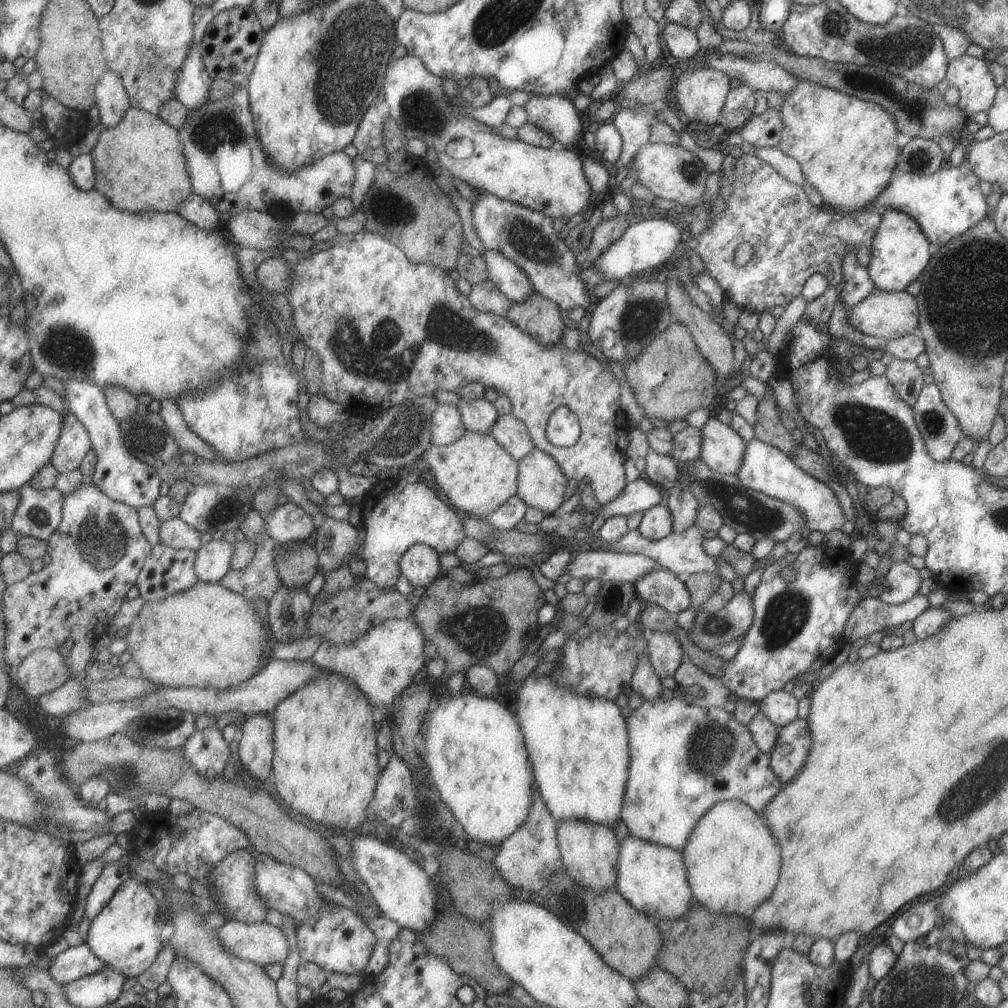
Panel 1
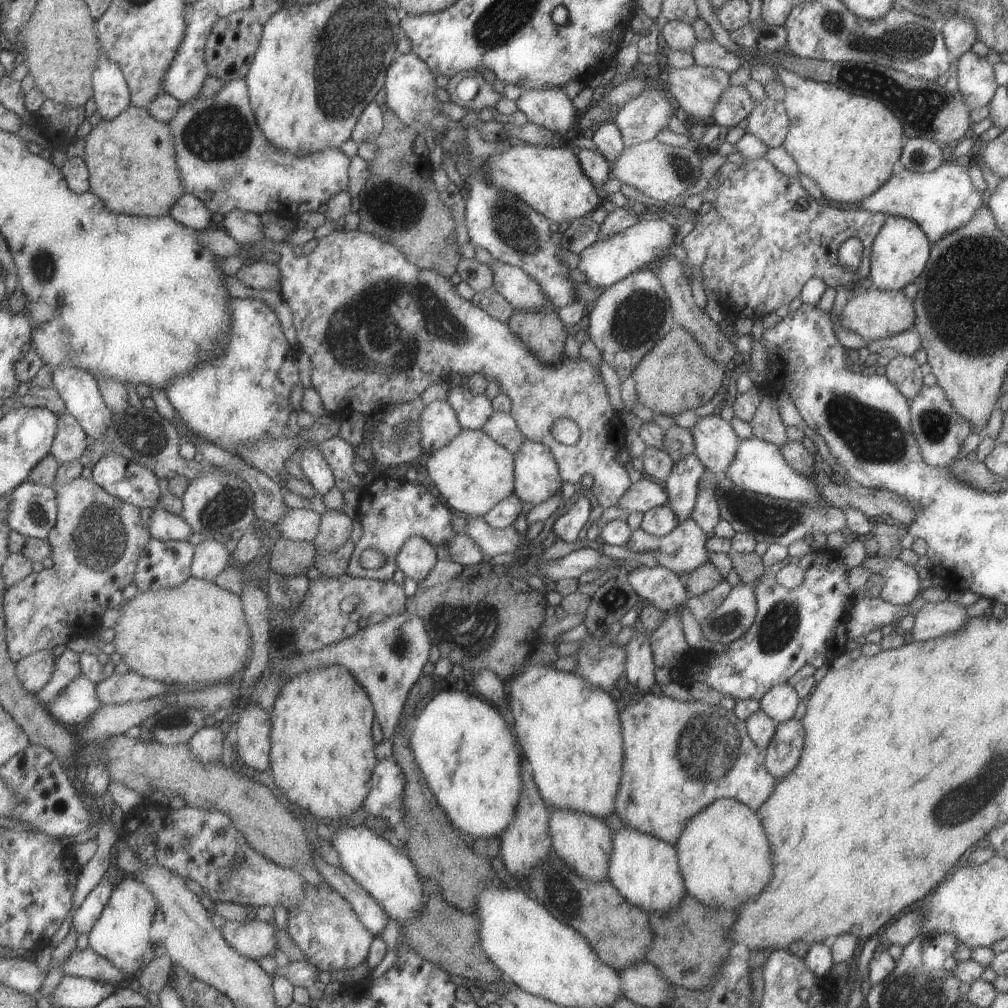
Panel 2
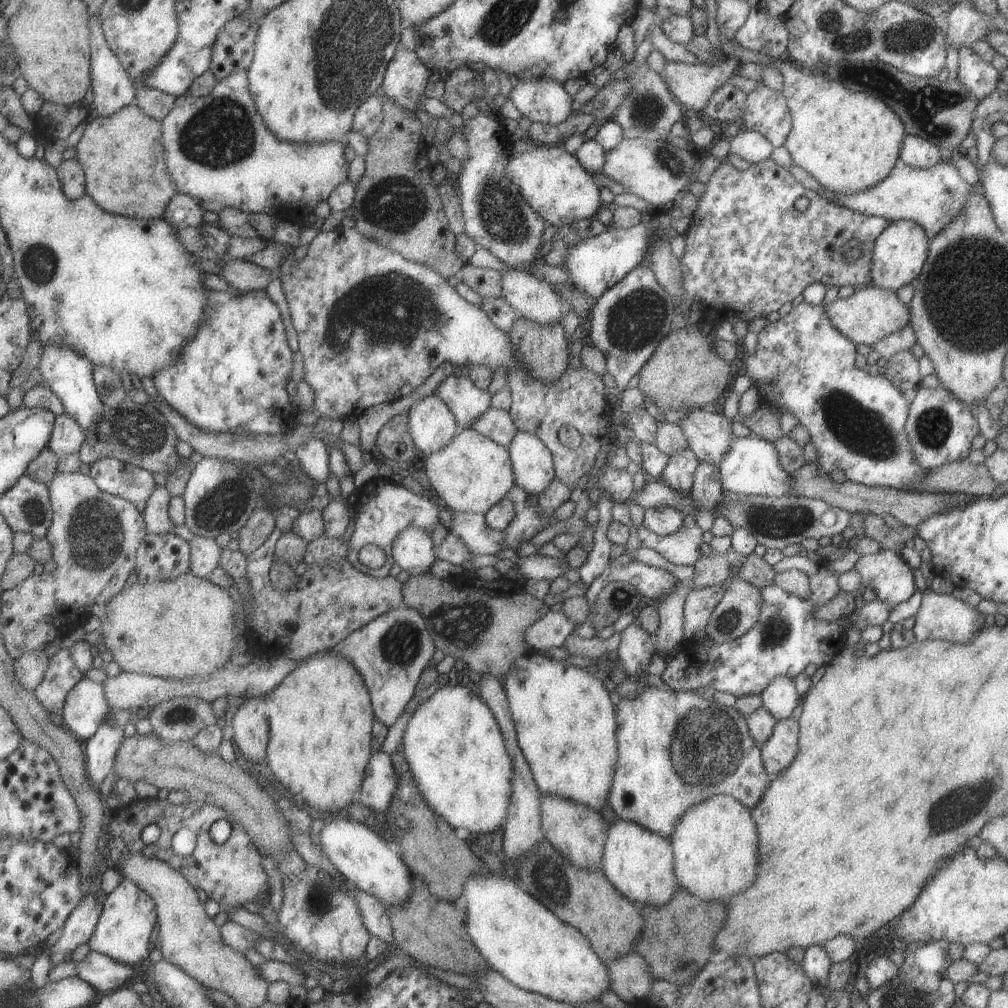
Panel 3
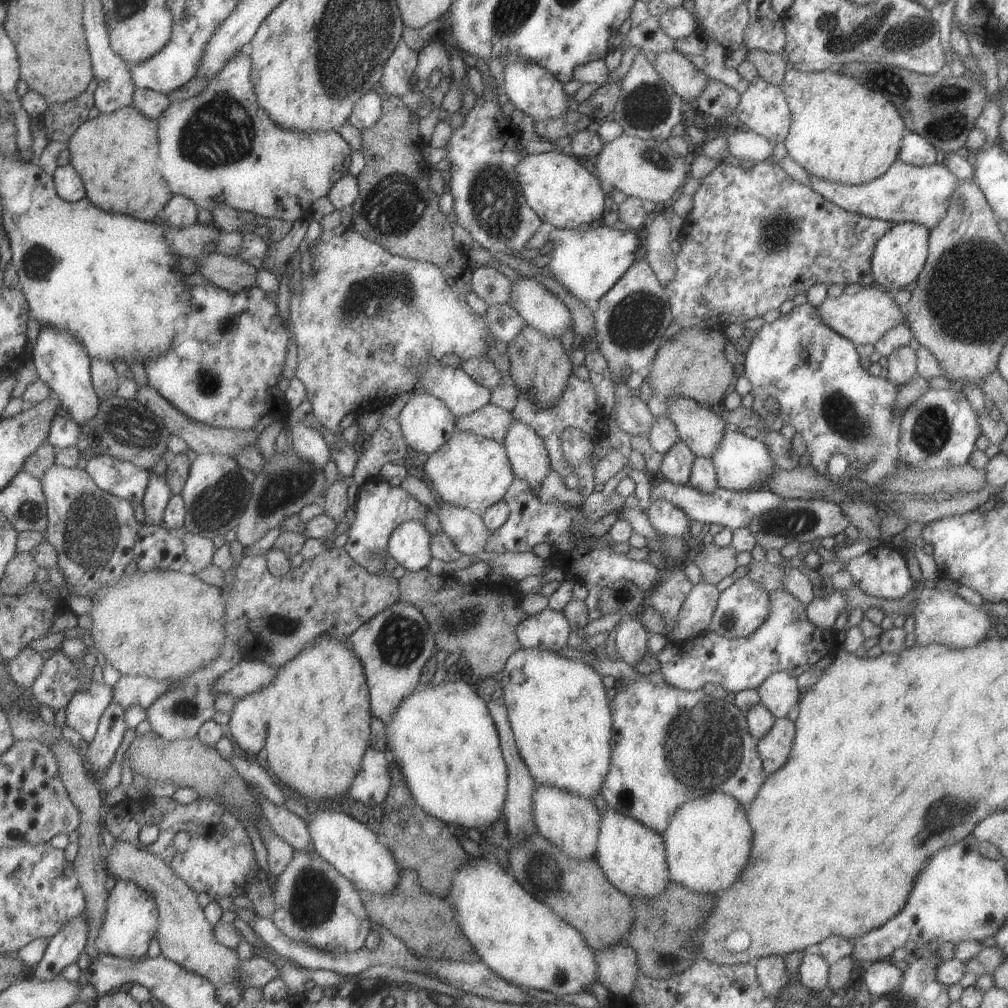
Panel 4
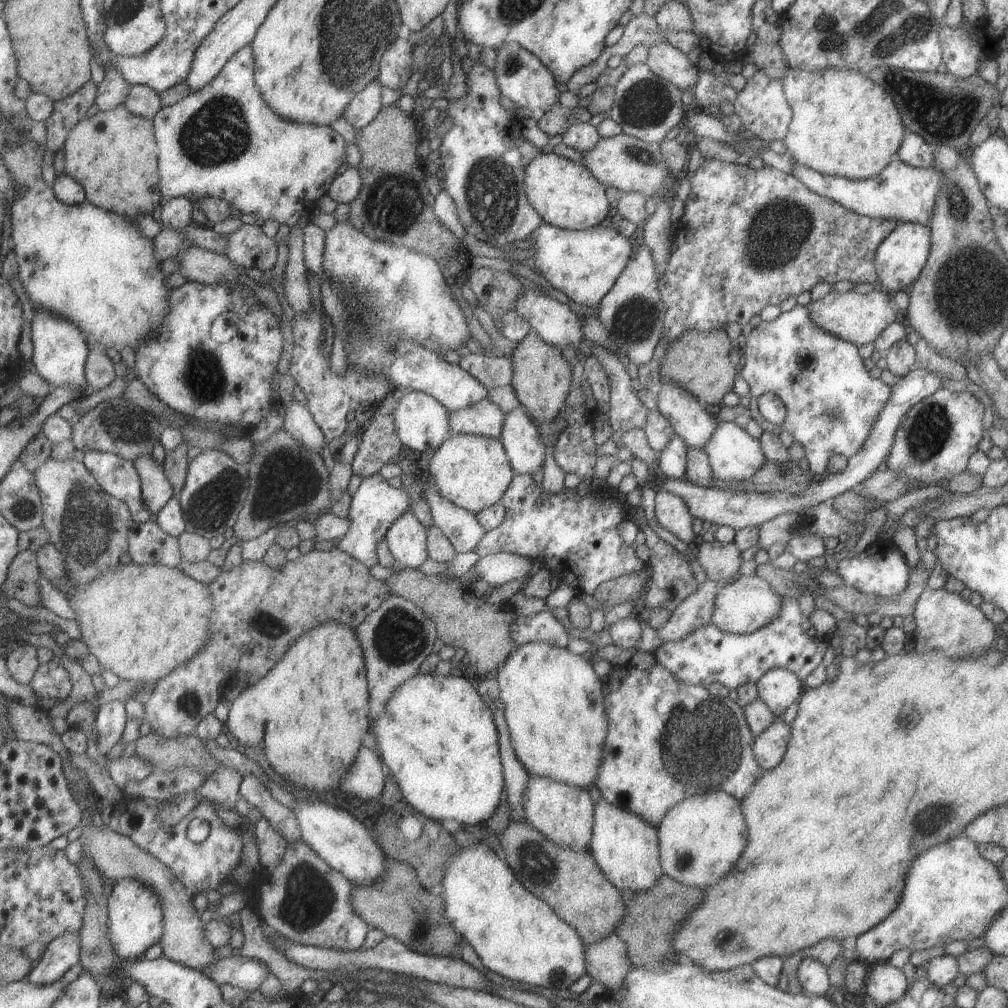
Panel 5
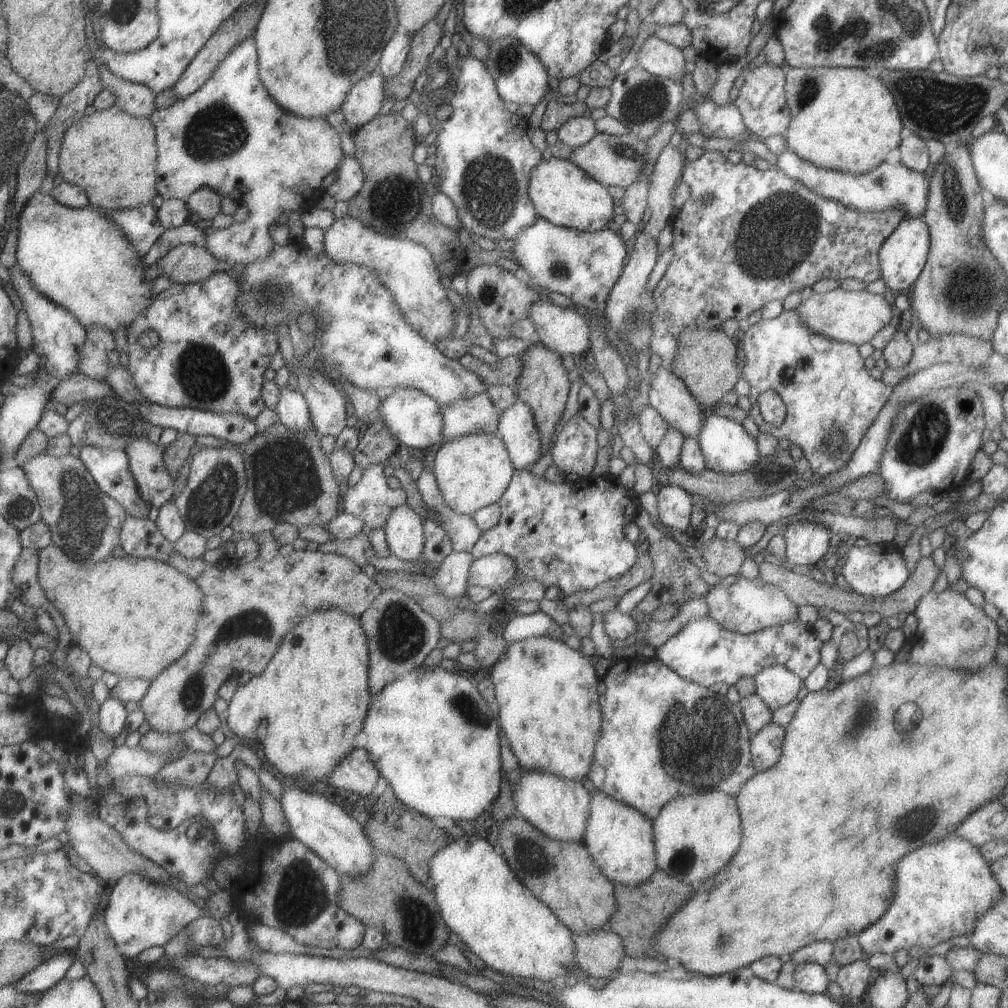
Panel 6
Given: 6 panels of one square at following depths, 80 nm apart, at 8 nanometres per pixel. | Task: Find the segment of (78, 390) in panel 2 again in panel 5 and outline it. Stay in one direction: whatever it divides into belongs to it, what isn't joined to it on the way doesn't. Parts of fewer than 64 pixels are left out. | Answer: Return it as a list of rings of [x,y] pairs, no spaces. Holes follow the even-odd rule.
[[[35,308],[30,329],[32,338],[31,368],[51,387],[72,386],[85,389],[85,396],[89,395],[90,391],[88,391],[84,375],[84,364],[89,348],[81,331],[72,322],[44,310],[37,311]]]

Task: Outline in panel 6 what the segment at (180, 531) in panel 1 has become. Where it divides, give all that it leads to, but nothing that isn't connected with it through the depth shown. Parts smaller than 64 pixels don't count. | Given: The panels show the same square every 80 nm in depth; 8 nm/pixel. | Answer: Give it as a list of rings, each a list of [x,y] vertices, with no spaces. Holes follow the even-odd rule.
[[[141,437],[131,439],[124,450],[140,499],[149,508],[172,500],[173,480],[163,462],[163,447]]]

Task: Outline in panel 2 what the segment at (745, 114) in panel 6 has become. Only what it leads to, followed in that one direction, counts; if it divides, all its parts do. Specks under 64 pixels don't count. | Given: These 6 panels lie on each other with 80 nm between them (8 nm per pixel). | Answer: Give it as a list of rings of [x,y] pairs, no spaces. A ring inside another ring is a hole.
[[[767,96],[760,103],[754,101],[751,112],[742,123],[747,134],[758,138],[768,148],[781,147],[788,124],[782,101],[774,101]]]

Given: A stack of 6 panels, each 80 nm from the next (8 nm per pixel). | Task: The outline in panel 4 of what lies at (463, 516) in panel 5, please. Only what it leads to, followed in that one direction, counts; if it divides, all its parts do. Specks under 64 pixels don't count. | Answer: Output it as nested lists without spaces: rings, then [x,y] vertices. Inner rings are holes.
[[[443,501],[437,506],[440,508],[437,517],[442,532],[455,543],[458,551],[467,555],[484,554],[492,530],[483,524],[480,513],[462,510]]]

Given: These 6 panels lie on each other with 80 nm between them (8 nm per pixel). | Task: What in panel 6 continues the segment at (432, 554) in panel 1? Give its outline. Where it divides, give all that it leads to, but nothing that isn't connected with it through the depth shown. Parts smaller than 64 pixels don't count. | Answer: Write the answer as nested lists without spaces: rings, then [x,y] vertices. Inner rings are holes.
[[[406,504],[391,509],[382,529],[390,554],[411,563],[421,560],[424,524]]]

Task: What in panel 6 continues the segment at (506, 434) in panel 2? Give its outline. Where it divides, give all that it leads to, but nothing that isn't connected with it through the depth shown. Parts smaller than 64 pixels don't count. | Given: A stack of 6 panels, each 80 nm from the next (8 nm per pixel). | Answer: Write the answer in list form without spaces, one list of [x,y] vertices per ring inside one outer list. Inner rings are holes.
[[[486,392],[472,396],[470,399],[459,399],[451,405],[440,405],[442,412],[442,435],[445,440],[459,435],[478,435],[483,433],[497,433],[500,413],[493,406]]]

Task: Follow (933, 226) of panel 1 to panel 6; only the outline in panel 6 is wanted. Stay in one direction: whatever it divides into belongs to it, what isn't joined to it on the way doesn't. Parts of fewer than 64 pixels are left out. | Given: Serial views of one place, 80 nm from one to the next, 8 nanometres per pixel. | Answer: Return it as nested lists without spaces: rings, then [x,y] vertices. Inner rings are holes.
[[[785,150],[777,156],[775,167],[787,176],[803,183],[811,192],[826,199],[840,202],[844,207],[861,212],[881,212],[890,209],[900,210],[907,218],[922,218],[926,212],[927,193],[929,188],[929,171],[915,172],[903,164],[896,165],[883,161],[869,172],[862,175],[828,171],[809,164],[794,152]]]

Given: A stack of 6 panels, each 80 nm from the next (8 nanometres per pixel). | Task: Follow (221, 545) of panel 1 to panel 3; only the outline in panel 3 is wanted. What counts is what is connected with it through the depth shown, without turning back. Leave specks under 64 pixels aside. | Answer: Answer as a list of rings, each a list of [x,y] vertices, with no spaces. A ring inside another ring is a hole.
[[[194,537],[190,542],[190,568],[192,575],[205,579],[220,563],[221,549],[215,539]]]

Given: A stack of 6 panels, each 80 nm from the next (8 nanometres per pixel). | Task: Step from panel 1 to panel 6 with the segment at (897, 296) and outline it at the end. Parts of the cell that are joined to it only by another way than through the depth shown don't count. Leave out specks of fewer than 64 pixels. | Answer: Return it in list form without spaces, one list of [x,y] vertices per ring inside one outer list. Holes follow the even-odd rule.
[[[841,287],[830,290],[826,293],[811,293],[804,301],[801,301],[796,309],[799,313],[799,318],[813,332],[826,336],[831,340],[851,343],[858,347],[864,342],[870,342],[875,333],[878,333],[881,328],[889,324],[891,320],[891,305],[889,305],[883,295],[868,293],[866,291],[844,291]]]

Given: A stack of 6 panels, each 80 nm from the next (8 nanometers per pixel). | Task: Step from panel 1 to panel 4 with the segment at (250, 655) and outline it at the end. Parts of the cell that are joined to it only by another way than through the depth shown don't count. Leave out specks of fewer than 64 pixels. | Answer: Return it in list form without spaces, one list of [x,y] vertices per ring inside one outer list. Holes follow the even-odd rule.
[[[149,571],[146,573],[135,572],[131,576],[125,576],[124,574],[114,585],[109,585],[100,589],[91,598],[92,604],[90,612],[88,613],[93,620],[92,627],[89,630],[90,637],[92,638],[92,646],[95,647],[98,652],[101,652],[105,657],[105,663],[110,664],[120,672],[121,675],[139,675],[146,676],[147,678],[152,678],[155,680],[176,680],[181,679],[190,675],[194,670],[204,667],[209,664],[212,660],[219,656],[224,636],[226,632],[224,631],[224,600],[222,597],[222,592],[213,585],[203,582],[195,574],[185,574],[179,571]]]

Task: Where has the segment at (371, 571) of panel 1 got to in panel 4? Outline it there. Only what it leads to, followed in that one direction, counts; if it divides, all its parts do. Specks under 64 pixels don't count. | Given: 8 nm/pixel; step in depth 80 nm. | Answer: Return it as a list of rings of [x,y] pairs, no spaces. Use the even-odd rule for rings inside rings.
[[[381,478],[369,479],[359,485],[353,510],[354,520],[349,528],[346,543],[342,549],[369,574],[377,575],[385,569],[385,558],[388,557],[388,540],[390,532],[395,530],[402,522],[407,520],[419,521],[423,524],[425,513],[429,509],[411,497],[401,487],[391,487],[386,480]]]

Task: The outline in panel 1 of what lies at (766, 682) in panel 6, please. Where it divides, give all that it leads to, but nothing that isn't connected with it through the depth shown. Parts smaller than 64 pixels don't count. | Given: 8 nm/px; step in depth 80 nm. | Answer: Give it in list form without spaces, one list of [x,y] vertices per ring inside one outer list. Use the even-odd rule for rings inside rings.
[[[782,690],[770,692],[759,703],[760,712],[776,727],[782,728],[797,719],[797,699]]]

